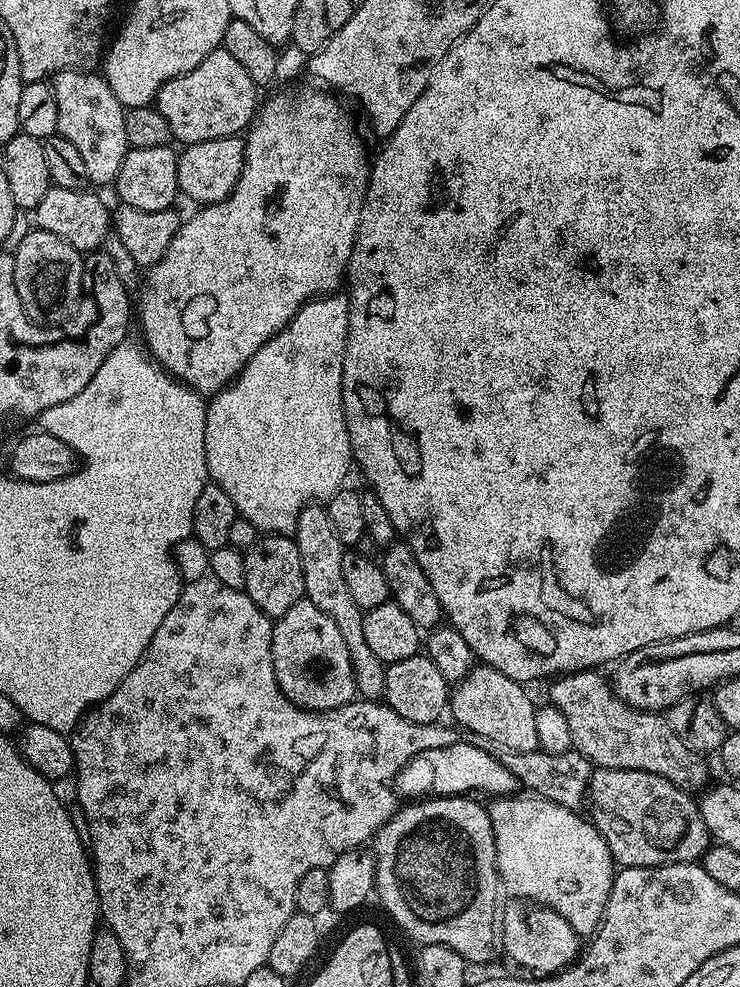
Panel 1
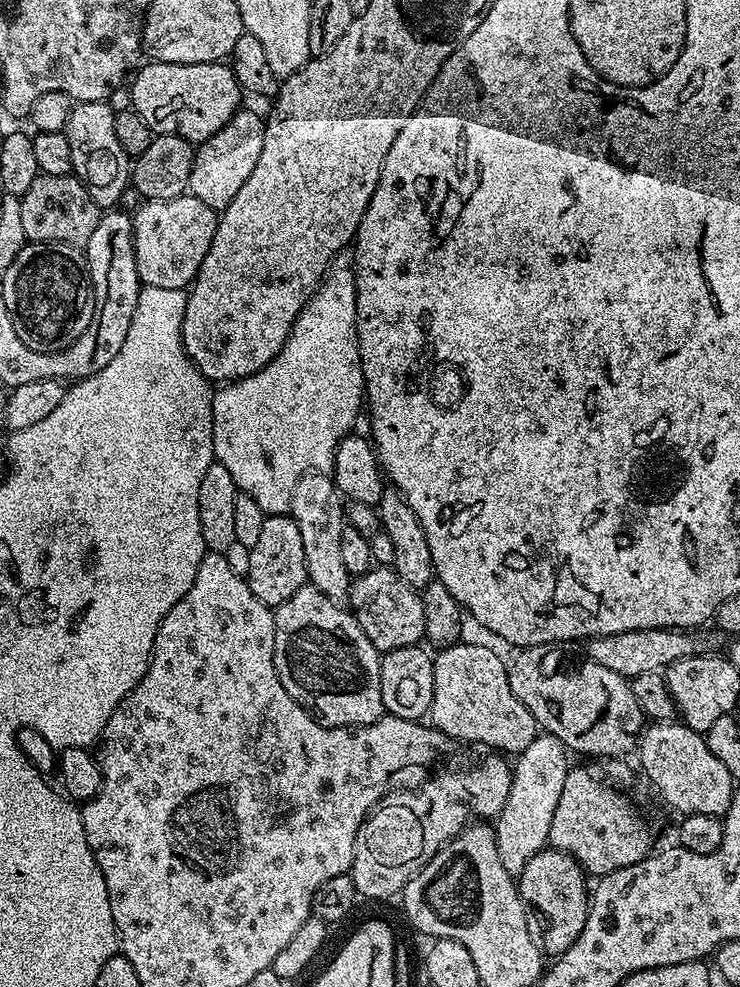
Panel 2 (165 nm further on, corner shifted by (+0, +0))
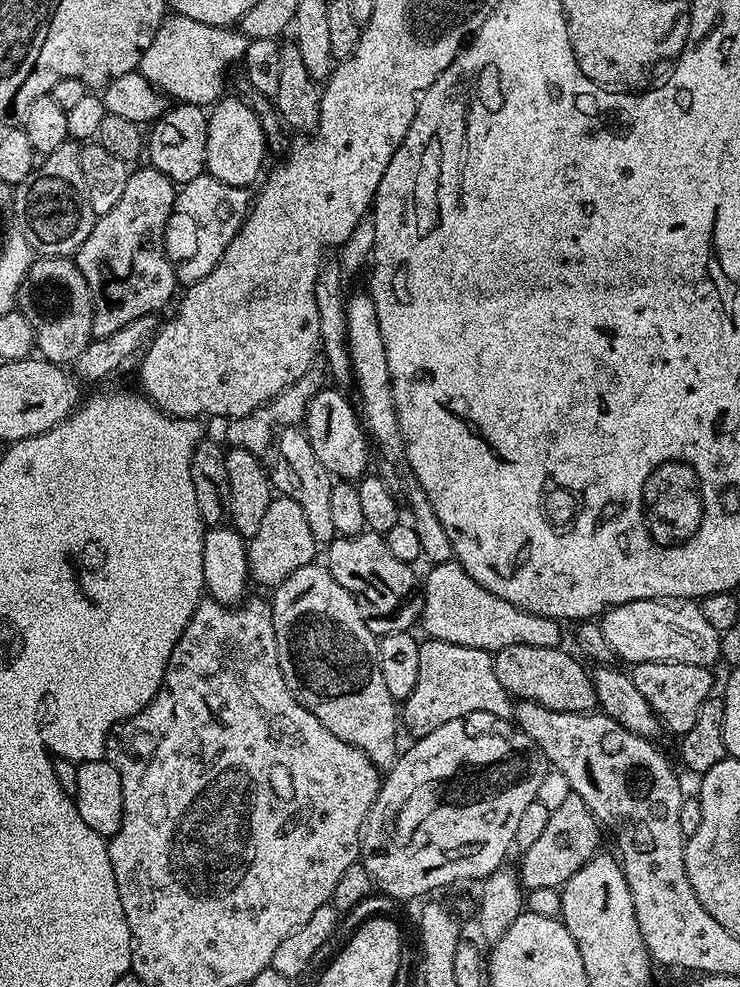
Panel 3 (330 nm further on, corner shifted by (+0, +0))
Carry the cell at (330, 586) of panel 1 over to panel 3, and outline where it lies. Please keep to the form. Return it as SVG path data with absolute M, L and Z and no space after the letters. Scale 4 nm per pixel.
M284 426L275 433L270 457L272 464L267 465L268 475L272 478L273 489L277 493L289 496L298 506L302 506L302 514L306 514L306 522L310 522L310 534L314 534L317 545L327 546L336 539L334 521L330 511L330 490L334 477L318 462L314 455L314 446L310 446L308 433L296 426Z

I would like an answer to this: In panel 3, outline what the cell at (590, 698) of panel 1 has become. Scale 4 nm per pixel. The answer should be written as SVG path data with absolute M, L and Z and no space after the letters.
M506 646L506 650L495 653L492 665L498 674L498 682L502 682L502 686L508 695L515 698L517 701L529 700L538 706L546 706L546 710L558 710L559 712L590 712L597 707L596 695L594 694L594 686L592 685L592 678L589 669L584 669L570 653L564 652L563 647L558 648L543 648L542 646Z

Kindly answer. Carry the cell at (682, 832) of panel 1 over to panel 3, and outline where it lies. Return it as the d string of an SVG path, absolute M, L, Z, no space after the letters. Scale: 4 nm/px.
M569 791L567 795L561 798L560 805L549 814L548 821L541 826L540 833L529 842L528 849L520 860L518 875L525 889L559 889L601 851L601 825L576 792Z

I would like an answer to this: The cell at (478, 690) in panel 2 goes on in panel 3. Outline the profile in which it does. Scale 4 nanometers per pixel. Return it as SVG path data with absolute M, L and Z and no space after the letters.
M431 638L425 639L418 650L418 683L410 690L410 698L402 702L402 724L409 728L413 737L419 738L430 734L430 730L438 730L438 726L446 726L451 720L464 720L475 712L485 712L488 716L508 716L514 712L513 697L498 682L498 674L494 670L493 653L474 650L470 646L454 646L454 642L442 642Z

